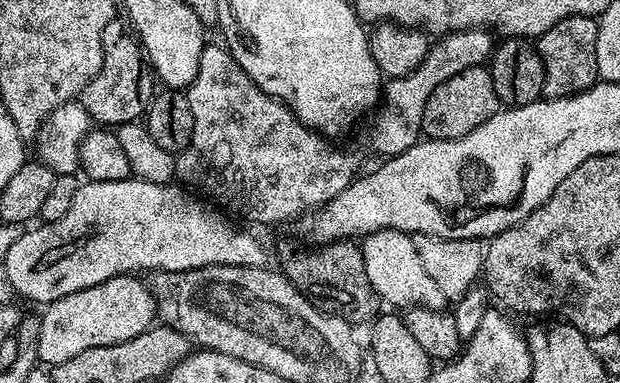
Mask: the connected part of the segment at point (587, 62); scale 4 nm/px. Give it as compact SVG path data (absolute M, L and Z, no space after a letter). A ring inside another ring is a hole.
M572 16L555 22L551 30L536 37L535 47L545 67L546 97L574 96L576 92L587 90L592 84L598 83L597 26L598 21L592 16Z

